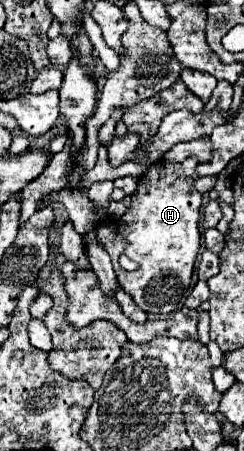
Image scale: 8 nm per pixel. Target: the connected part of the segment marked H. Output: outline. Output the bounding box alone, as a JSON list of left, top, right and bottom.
[96,156,202,316]

